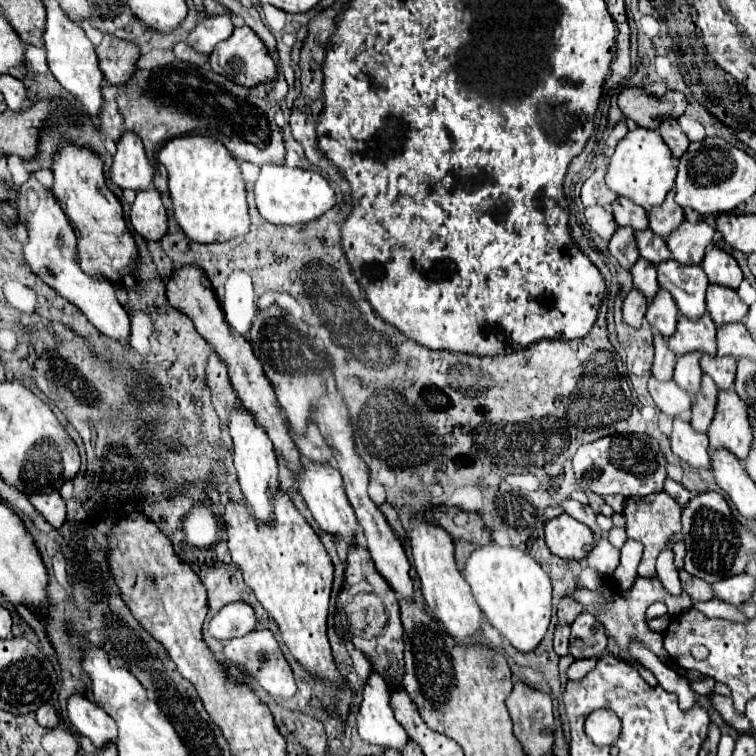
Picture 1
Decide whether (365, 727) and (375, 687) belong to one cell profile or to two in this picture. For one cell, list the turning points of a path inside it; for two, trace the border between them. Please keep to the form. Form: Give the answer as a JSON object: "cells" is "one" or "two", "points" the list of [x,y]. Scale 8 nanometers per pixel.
{"cells":"one","points":[[374,724]]}

